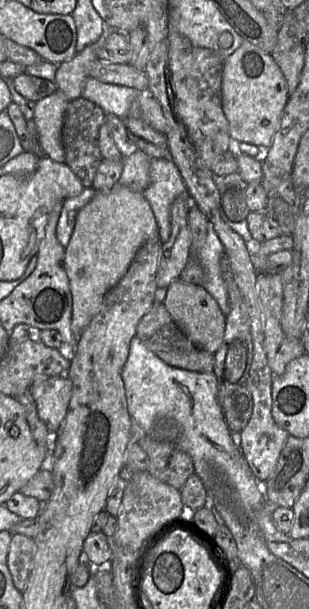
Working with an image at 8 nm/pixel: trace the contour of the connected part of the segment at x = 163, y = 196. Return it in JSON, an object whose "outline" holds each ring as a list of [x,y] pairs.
{"outline":[[[152,158],[149,171],[150,182],[142,194],[149,202],[159,229],[159,239],[166,242],[170,236],[170,207],[178,197],[190,197],[182,176],[172,159]]]}

